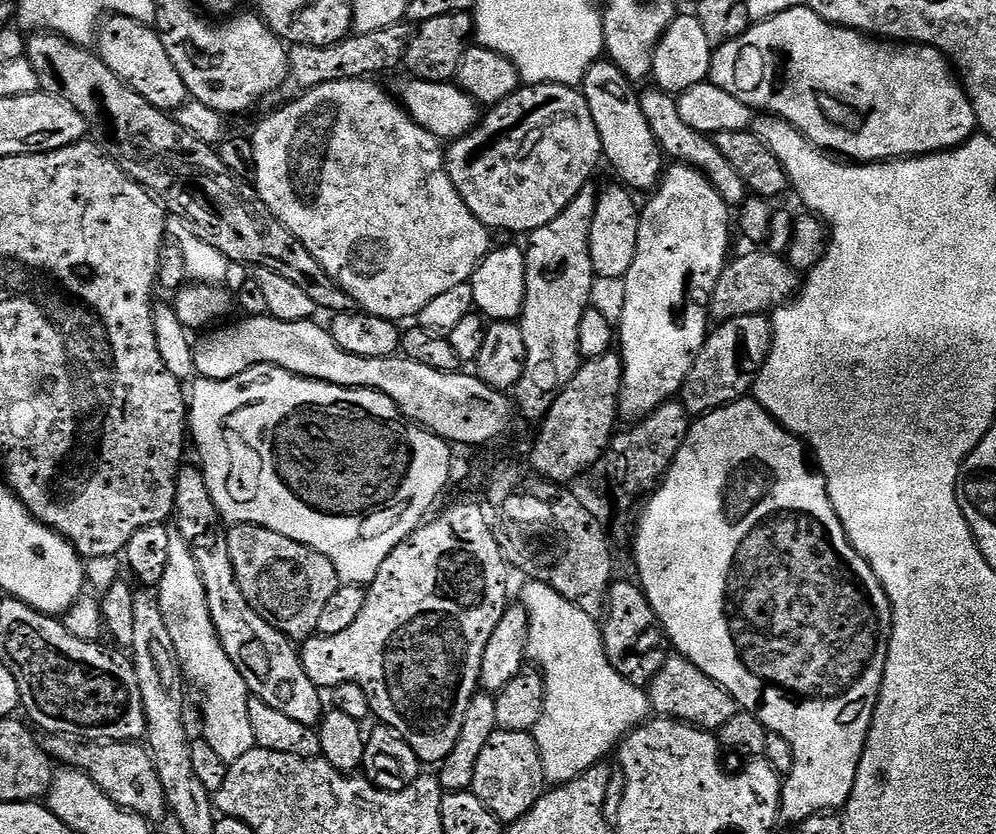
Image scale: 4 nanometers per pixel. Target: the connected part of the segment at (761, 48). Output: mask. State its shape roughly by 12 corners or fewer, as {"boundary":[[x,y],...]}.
{"boundary":[[807,6],[712,53],[710,83],[852,162],[978,128],[943,52]]}

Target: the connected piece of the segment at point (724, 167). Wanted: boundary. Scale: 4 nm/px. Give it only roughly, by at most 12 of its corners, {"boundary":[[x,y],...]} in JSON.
{"boundary":[[639,93],[642,114],[669,161],[696,168],[729,206],[749,199],[711,135],[682,122],[677,97]]}

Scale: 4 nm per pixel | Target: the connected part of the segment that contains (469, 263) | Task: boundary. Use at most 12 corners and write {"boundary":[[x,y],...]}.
{"boundary":[[372,78],[251,133],[256,192],[370,316],[493,247]]}

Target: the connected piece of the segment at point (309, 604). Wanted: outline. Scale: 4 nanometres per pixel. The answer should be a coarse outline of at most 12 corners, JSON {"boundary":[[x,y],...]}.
{"boundary":[[257,524],[227,529],[246,602],[310,640],[342,587],[330,558]]}

